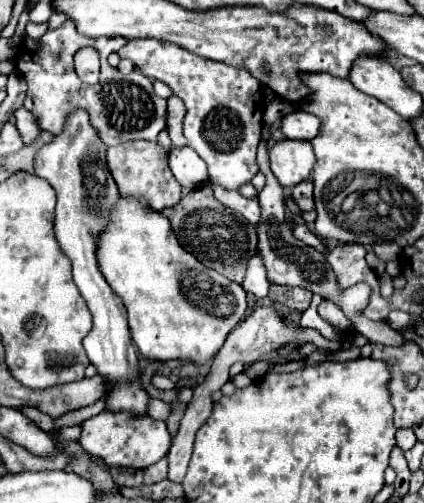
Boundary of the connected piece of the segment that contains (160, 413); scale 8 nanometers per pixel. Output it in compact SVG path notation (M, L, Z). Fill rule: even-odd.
M150 398L148 400L148 414L154 420L166 420L170 416L170 406L158 398Z

